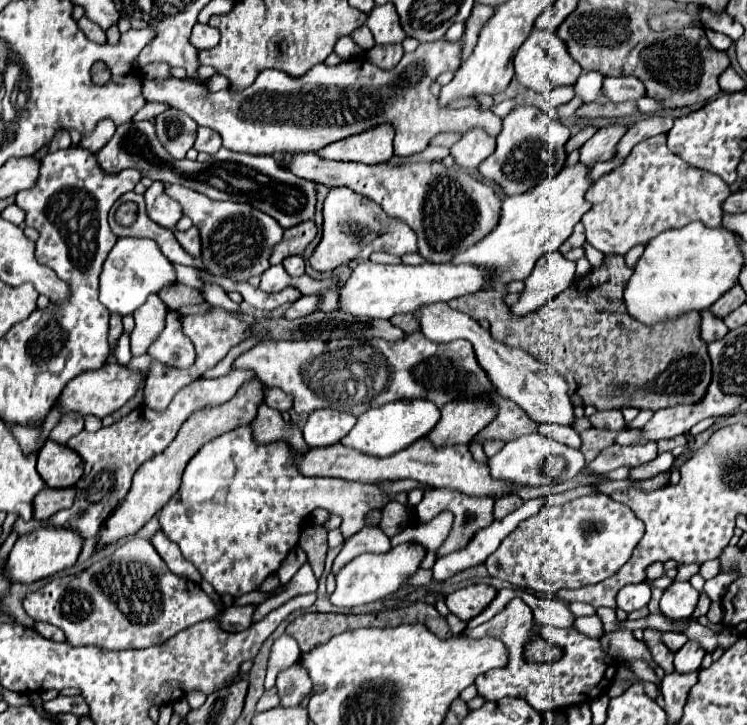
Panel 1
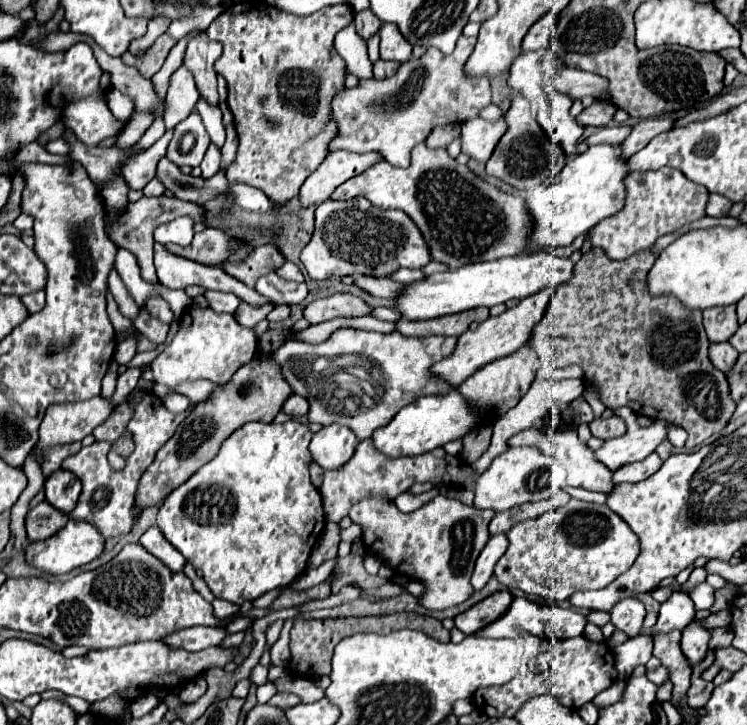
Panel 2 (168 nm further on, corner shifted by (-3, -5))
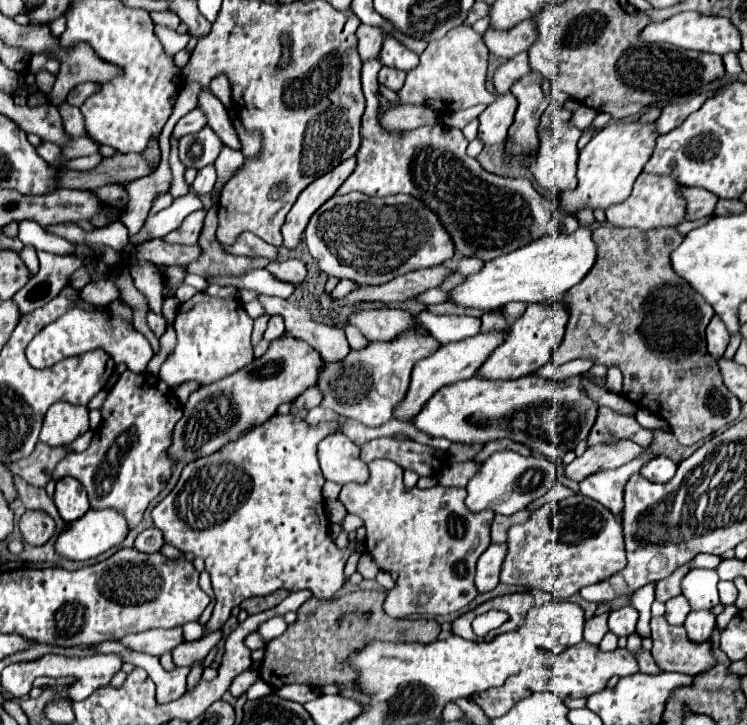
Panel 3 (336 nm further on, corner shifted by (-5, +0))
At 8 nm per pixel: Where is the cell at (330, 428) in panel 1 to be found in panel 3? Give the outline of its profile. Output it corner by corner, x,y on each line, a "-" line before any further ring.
342,431
328,435
318,445
318,461
324,477
340,485
368,479
368,467
358,459
358,455
360,447

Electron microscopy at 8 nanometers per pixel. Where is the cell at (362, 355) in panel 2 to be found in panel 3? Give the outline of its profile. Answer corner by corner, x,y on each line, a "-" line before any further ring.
410,329
394,337
392,341
372,341
362,349
350,349
350,353
338,363
324,363
318,373
316,387
322,391
322,407
332,409
344,417
356,419
366,427
380,427
394,417
396,407
406,397
410,387
412,367
436,353
440,349
440,341
432,337
426,329

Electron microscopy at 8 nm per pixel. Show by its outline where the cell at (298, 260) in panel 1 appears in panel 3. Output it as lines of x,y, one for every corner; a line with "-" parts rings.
300,259
272,261
266,269
268,269
276,279
280,279
280,281
290,281
290,283
296,283
296,285
300,285
300,283
306,279
306,273
308,273
304,261
300,261

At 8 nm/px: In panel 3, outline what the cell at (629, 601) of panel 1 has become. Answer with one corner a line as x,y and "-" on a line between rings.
630,605
626,607
620,607
616,611
610,611
610,617
608,617
608,627
612,633
616,633
618,637
620,635
630,635
636,631
636,623
638,623
638,611

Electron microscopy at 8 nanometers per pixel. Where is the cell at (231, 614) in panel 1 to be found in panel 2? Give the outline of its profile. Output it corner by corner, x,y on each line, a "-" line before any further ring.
194,626
186,630
172,632
170,636
164,636
160,642
168,648
184,648
188,652
198,652
210,646
218,646
224,640
224,628
212,628
212,626

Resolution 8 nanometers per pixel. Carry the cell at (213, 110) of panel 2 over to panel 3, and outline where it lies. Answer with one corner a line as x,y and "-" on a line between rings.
222,145
220,155
216,159
216,171
218,171
218,181
216,181
216,191
220,191
224,187
224,183
238,171
240,163
244,163
244,155
240,151
230,149
228,145

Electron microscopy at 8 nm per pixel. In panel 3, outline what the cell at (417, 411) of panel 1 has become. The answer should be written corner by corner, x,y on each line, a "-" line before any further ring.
474,375
472,379
436,391
410,423
430,437
446,437
454,443
468,445
510,437
532,447
536,453
560,459
578,441
588,437
596,409
598,405
588,399
578,377
566,379
566,383
552,383
538,375
526,375
514,381
488,381

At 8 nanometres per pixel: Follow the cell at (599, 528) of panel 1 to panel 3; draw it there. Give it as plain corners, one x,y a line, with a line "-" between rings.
586,495
566,497
538,507
522,525
508,531
508,555
500,581
526,589
544,589
558,599
568,599
582,587
600,583
626,567
622,519

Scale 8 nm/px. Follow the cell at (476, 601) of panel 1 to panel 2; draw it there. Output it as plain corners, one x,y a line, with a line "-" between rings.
508,590
496,592
496,594
488,596
486,600
474,604
474,606
472,606
470,610
466,610
464,614
458,614
458,616
454,618
456,628
458,628
460,632
464,632
466,636
468,636
468,634
476,634
478,630
482,630
482,628
486,628
488,624
492,624
494,620
498,620
498,618
510,608
512,600
514,600
514,596
512,596

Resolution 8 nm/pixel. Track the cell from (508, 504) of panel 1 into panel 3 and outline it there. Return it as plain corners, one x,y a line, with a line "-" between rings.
522,509
514,515
496,515
494,523
492,523
492,541
494,543
504,543
506,541
506,533
512,525
516,523
524,523
530,517
530,509

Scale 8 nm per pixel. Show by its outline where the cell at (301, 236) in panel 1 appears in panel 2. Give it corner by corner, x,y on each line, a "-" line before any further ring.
266,244
256,248
254,252
250,252
250,256
246,256
246,260
242,260
242,264
220,264
220,268
238,278
240,282
244,282
246,286
254,288
256,280
264,274
268,274
270,270
278,270
284,264
284,256
276,250
274,244

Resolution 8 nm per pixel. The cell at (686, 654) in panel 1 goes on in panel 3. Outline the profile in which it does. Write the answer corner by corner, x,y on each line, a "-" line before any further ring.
690,611
684,623
688,637
696,643
708,641
714,625
716,625
716,617
710,611

